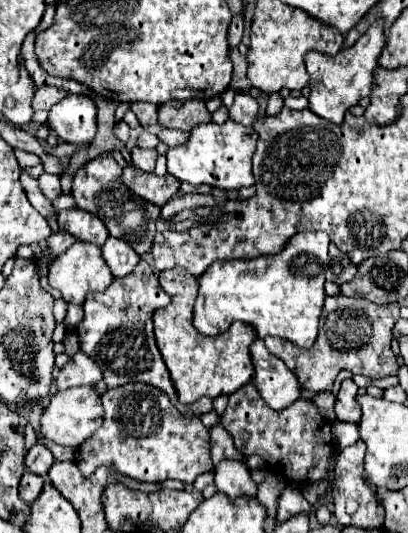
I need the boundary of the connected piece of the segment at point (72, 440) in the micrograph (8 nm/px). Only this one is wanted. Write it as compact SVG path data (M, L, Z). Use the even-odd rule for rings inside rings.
M80 386L80 388L70 388L66 392L58 392L56 396L50 398L48 408L42 414L42 434L44 438L68 446L68 448L78 448L98 426L102 426L104 410L100 402L100 394L94 390L94 386Z

